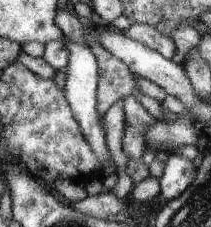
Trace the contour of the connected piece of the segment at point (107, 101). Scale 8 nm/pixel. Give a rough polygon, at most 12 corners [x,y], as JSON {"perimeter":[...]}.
{"perimeter":[[95,39],[99,79],[96,99],[104,113],[134,95],[155,118],[159,101],[138,91],[134,74]]}

